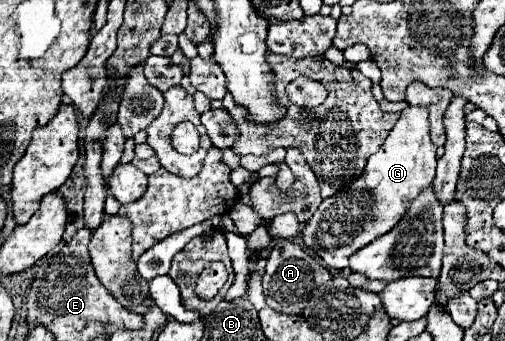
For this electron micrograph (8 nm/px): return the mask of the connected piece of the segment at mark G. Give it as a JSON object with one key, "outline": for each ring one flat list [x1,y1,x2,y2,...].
{"outline":[[408,106,402,110,400,120,380,150,368,158,362,176,356,178,344,192,322,200,302,230,304,244,316,250,326,266,334,270,348,268,348,258,356,250,390,232,402,220,410,202,432,184,434,170,436,146,428,134,428,110,420,106]]}

